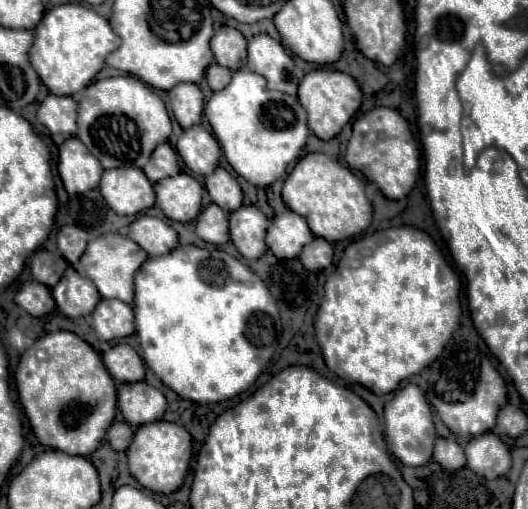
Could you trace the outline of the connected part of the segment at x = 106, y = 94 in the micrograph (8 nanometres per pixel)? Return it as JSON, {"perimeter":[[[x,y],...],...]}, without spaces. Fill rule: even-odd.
{"perimeter":[[[131,75],[91,83],[79,101],[77,125],[77,137],[105,169],[145,167],[155,147],[171,135],[171,119],[163,99]]]}

